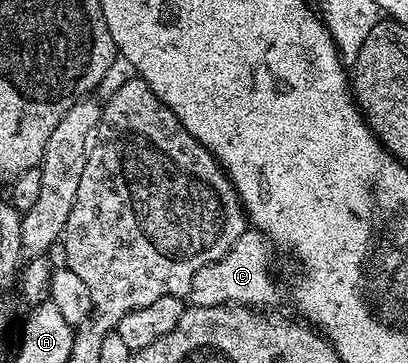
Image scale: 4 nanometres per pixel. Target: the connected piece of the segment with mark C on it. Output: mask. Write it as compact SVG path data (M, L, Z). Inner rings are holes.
M246 230L226 256L203 266L203 270L195 274L193 288L187 297L188 303L195 308L240 304L254 310L268 309L268 304L277 300L277 284L269 269L269 248L271 242L262 232Z

